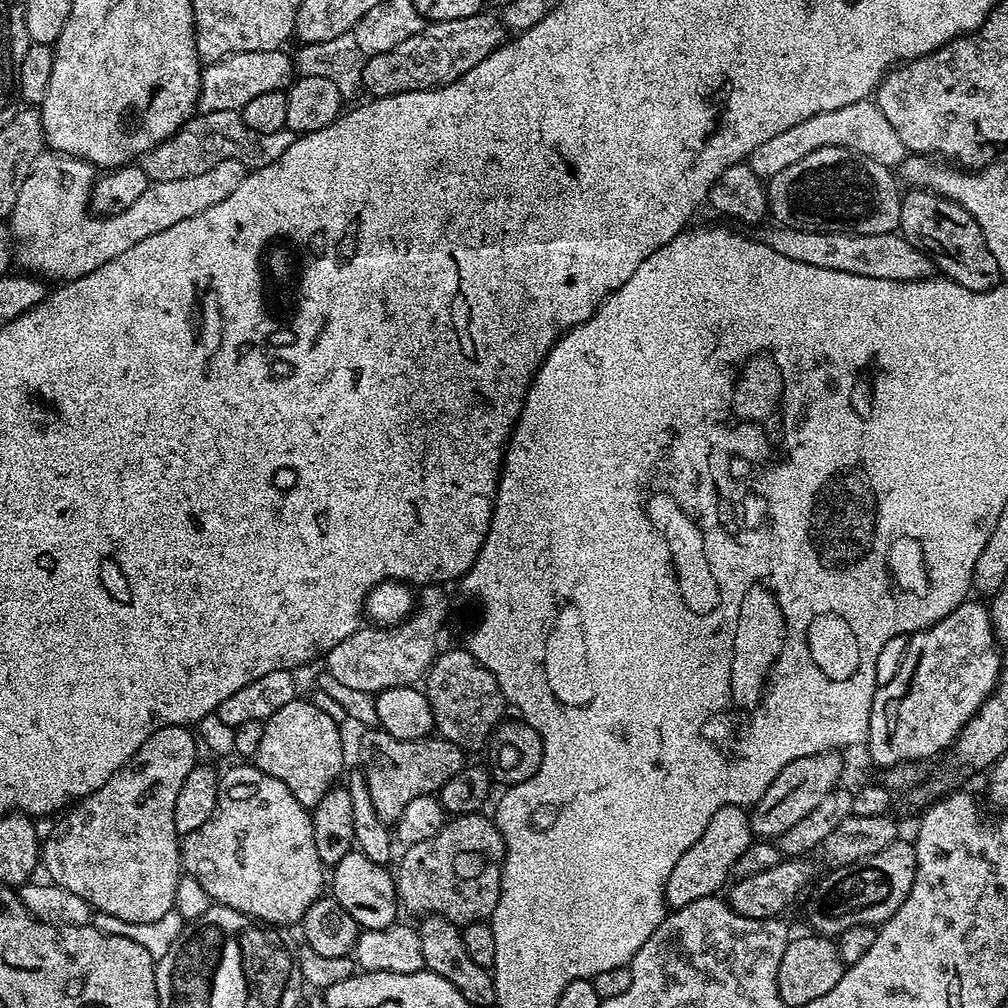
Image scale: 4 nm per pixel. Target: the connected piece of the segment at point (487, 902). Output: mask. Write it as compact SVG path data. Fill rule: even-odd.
M473 814L471 816L457 816L449 819L445 823L443 830L438 834L434 834L434 838L426 838L426 842L418 842L417 844L409 844L403 849L404 857L399 860L394 868L394 875L396 877L396 898L401 909L404 908L408 912L413 912L416 918L423 918L425 916L440 916L444 920L450 921L457 926L465 924L475 924L477 922L484 922L489 919L494 910L494 906L498 902L498 894L500 893L500 870L504 862L504 839L502 834L496 829L495 823L491 819L488 820L484 814Z

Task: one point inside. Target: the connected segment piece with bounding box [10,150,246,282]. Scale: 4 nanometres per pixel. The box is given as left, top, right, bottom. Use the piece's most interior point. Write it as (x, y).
(55, 234)

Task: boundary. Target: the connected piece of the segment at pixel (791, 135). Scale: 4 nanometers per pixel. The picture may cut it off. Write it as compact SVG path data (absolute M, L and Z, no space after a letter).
M869 98L850 102L850 106L838 106L838 110L826 110L822 114L814 114L814 118L806 118L798 122L798 126L790 126L790 130L782 130L782 134L774 134L767 142L762 142L752 151L750 163L754 174L761 178L771 178L778 170L786 170L786 166L794 166L806 154L814 154L814 150L823 148L848 148L871 160L877 160L882 166L895 169L903 165L906 159L906 149L902 138L886 122L886 114Z

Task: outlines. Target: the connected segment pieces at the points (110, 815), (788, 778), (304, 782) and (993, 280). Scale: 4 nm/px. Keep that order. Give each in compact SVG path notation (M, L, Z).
M166 726L150 734L130 762L126 762L106 786L94 790L71 811L61 815L53 823L52 833L43 837L42 868L48 871L47 879L70 890L70 894L78 894L89 908L122 918L122 922L154 922L162 918L162 914L173 911L174 894L182 875L181 841L174 826L174 804L187 774L198 764L196 748L198 750L197 737L184 726Z
M833 750L790 762L790 766L786 766L782 774L770 782L766 794L762 794L762 798L751 809L753 833L760 838L779 838L783 832L790 830L790 826L794 826L794 822L806 818L806 814L810 814L810 810L814 810L814 806L818 806L818 802L822 802L822 798L826 798L826 794L830 794L841 783L844 760L840 756L843 755Z
M297 698L286 702L282 710L274 710L270 718L264 721L262 742L254 757L255 767L261 768L270 778L278 778L298 798L303 808L309 810L341 779L345 771L344 740L340 737L341 725L326 710L318 710L311 700Z
M908 190L900 197L899 231L915 248L922 250L940 268L945 277L966 290L988 292L1001 287L1000 267L990 246L986 246L984 231L974 218L955 200L947 200L935 192Z

